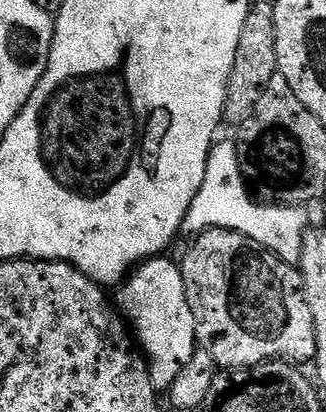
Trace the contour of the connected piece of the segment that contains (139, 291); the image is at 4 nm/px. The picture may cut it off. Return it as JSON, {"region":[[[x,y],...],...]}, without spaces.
{"region":[[[156,257],[140,263],[124,278],[113,295],[113,303],[125,320],[138,350],[147,361],[149,377],[156,392],[166,392],[185,369],[197,349],[195,318],[185,293],[183,269],[168,257]]]}

